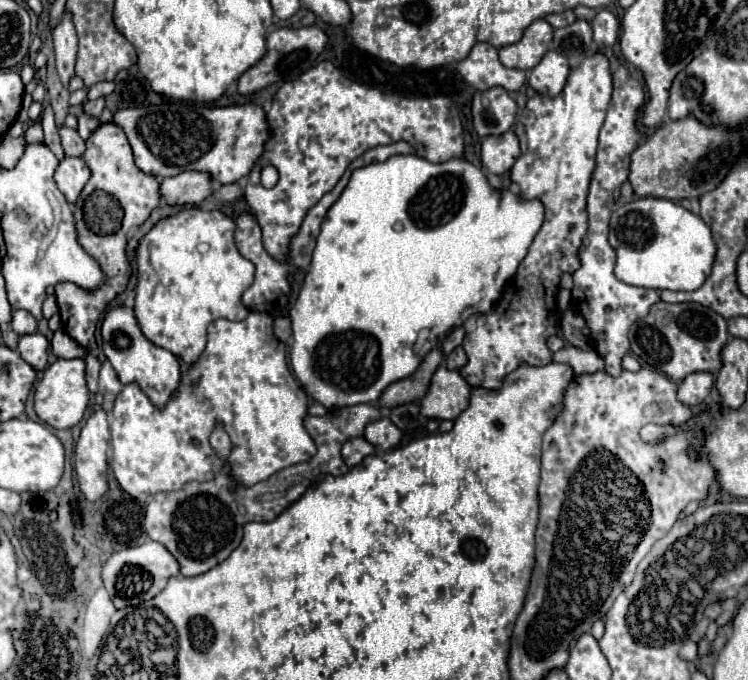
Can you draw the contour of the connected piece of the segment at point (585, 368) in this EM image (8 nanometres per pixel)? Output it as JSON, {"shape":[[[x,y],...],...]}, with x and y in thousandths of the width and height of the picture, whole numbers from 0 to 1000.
{"shape":[[[751,510],[749,516],[741,519],[741,531],[743,534],[754,534],[759,540],[765,540],[767,551],[781,551],[781,549],[794,549],[794,546],[805,546],[807,543],[807,531],[797,516],[778,516],[773,510]]]}

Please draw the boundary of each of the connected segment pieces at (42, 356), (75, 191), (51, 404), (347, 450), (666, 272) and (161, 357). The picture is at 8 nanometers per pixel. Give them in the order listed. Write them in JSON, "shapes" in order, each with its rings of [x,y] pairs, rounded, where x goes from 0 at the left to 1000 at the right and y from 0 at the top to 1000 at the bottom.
{"shapes":[[[[53,490],[29,493],[24,516],[27,516],[29,528],[40,540],[45,540],[48,546],[61,543],[61,537],[64,537],[64,501],[59,493],[53,493]]],[[[88,231],[86,237],[80,237],[72,257],[72,266],[78,278],[86,284],[91,299],[102,299],[118,263],[120,263],[120,249],[110,231]]],[[[78,528],[59,546],[45,578],[45,604],[56,622],[72,631],[94,631],[110,619],[120,587],[112,540],[112,528]]],[[[473,643],[457,654],[457,675],[463,678],[465,687],[473,687],[489,669],[497,669],[497,666],[500,666],[500,657],[487,643]]],[[[877,290],[850,291],[818,313],[816,360],[826,372],[824,407],[848,422],[877,428],[928,428],[952,399],[957,357],[949,334],[909,299]]],[[[155,449],[142,460],[134,490],[136,490],[136,516],[144,525],[144,531],[150,534],[150,540],[155,543],[160,560],[166,566],[184,563],[187,572],[201,584],[201,590],[206,596],[211,596],[211,599],[222,596],[227,590],[230,578],[235,575],[238,560],[241,560],[238,528],[227,516],[201,504],[193,496],[193,490],[187,487],[184,472],[179,466],[179,457],[166,449]]]]}

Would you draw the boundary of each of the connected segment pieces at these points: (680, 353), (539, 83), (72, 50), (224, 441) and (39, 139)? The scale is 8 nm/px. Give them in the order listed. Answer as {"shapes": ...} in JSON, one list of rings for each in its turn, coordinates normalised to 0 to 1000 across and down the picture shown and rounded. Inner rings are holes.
{"shapes":[[[[880,443],[869,460],[842,481],[845,519],[869,543],[890,549],[909,563],[917,551],[930,546],[960,549],[965,540],[963,516],[973,501],[973,478],[965,463],[933,446],[888,446]]],[[[733,75],[725,90],[706,107],[706,122],[714,134],[733,143],[743,143],[754,131],[759,107],[759,87],[746,75]]],[[[94,19],[83,22],[80,37],[70,46],[70,57],[72,57],[75,101],[83,116],[83,125],[91,128],[94,116],[99,113],[99,93],[102,93],[102,75],[104,75],[104,57],[102,57],[102,46],[99,46]]],[[[289,622],[289,628],[286,628],[286,634],[283,634],[283,640],[281,640],[281,654],[286,657],[286,663],[297,672],[297,675],[302,675],[305,672],[305,666],[307,666],[307,643],[302,640],[302,634],[297,631],[297,625],[294,622]]],[[[53,178],[43,181],[43,184],[37,187],[37,193],[35,193],[32,201],[35,201],[37,210],[59,210],[59,196],[56,196],[56,184],[53,184]]]]}

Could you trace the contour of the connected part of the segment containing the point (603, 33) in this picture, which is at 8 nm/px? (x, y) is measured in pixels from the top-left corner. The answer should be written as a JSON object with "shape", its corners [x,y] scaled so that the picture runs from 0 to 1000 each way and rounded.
{"shape":[[[805,13],[794,25],[794,31],[791,31],[791,43],[794,43],[794,60],[797,60],[797,66],[802,72],[807,72],[807,69],[821,66],[821,60],[826,57],[829,34],[826,34],[826,28],[816,16]]]}

